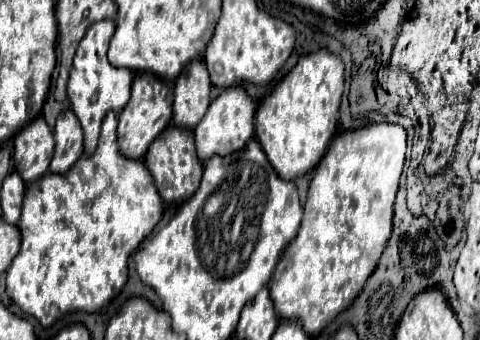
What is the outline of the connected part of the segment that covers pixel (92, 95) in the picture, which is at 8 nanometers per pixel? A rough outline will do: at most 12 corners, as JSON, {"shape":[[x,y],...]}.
{"shape":[[113,20],[91,24],[67,82],[95,152],[105,114],[121,112],[133,72],[107,60]]}

